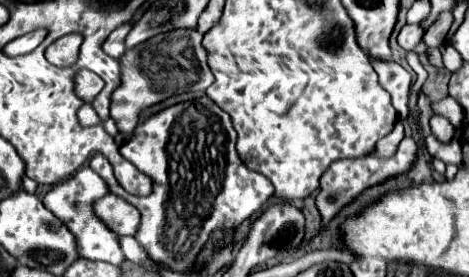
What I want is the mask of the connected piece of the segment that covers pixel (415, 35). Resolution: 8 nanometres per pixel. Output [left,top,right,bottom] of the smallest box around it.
[397,24,423,50]

